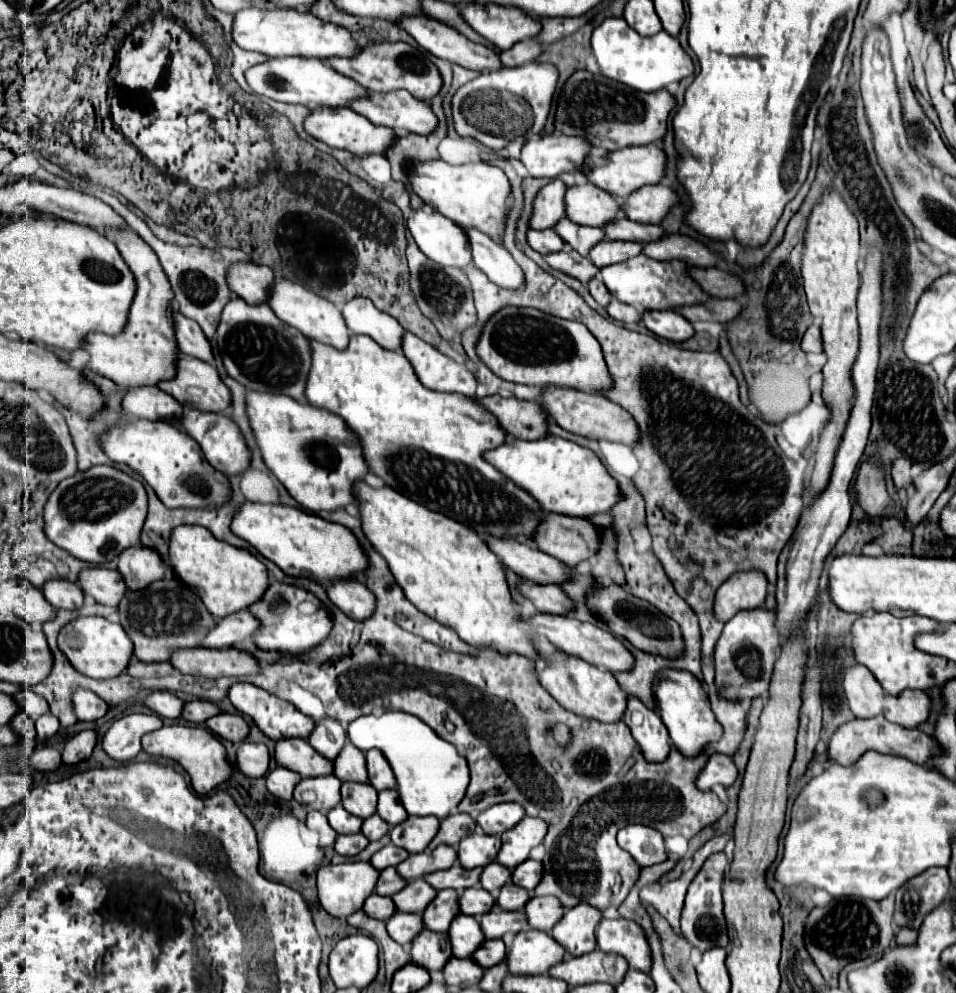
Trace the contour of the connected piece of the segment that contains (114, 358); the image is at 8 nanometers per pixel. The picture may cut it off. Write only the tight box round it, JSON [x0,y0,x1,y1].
[81,229,177,389]

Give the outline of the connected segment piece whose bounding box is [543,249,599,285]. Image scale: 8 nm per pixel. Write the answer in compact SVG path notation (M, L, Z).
M563 249L559 253L547 253L543 259L549 263L549 267L553 267L557 271L563 271L565 275L571 275L571 277L579 279L583 285L591 277L595 277L595 273L599 271L599 269L595 269L595 265L587 257L581 257L573 249Z

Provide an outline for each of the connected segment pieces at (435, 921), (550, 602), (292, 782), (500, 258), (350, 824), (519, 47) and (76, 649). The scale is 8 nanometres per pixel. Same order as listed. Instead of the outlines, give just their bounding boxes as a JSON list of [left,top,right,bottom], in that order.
[[421,889,459,933],[517,577,573,615],[267,765,301,799],[465,227,525,289],[327,805,363,835],[499,39,543,67],[57,617,133,679]]

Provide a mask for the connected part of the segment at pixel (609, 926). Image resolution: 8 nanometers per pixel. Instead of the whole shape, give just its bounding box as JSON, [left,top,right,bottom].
[595,919,651,971]

